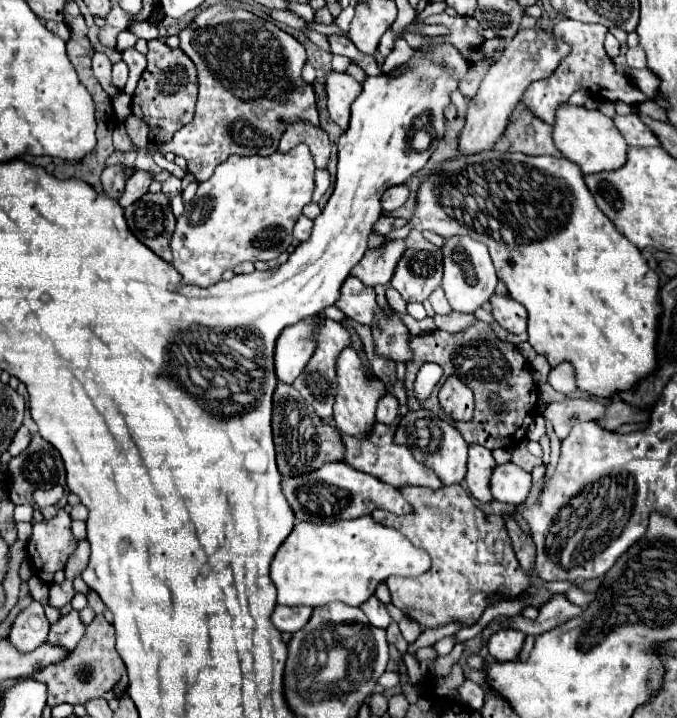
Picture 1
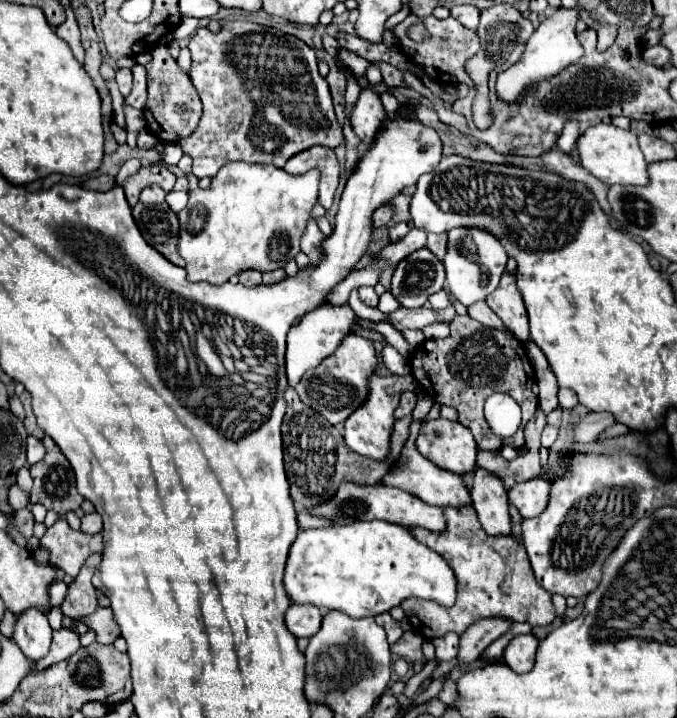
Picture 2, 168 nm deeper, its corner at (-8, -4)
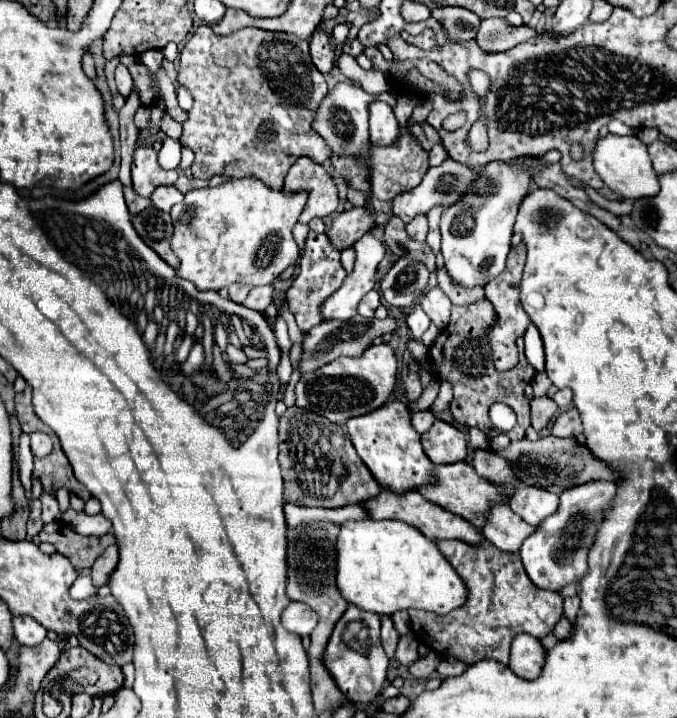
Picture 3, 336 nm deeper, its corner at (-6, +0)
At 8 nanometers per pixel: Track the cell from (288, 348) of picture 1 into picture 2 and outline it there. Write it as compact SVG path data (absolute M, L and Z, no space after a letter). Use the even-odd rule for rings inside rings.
M321 305L313 311L309 311L297 327L291 327L286 338L285 368L288 384L295 387L305 371L317 367L323 357L329 357L337 347L341 337L345 337L355 321L355 313L349 305Z

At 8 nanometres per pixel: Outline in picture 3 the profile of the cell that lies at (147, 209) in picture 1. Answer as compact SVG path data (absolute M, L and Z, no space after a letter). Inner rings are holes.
M151 205L133 217L133 227L161 259L165 259L175 269L179 267L179 259L169 247L169 239L173 237L173 223L169 213Z

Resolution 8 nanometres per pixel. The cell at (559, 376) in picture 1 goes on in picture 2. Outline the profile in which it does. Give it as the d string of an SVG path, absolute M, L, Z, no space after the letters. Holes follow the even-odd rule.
M559 389L559 405L563 409L573 409L577 403L577 395L571 389Z

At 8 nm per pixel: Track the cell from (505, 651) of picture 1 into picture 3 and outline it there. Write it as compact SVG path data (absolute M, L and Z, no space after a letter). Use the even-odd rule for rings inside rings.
M519 633L511 643L509 669L519 677L537 677L543 667L543 657L541 641L527 633Z

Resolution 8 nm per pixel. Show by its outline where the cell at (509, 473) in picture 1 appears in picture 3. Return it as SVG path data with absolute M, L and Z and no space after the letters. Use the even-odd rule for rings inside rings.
M523 485L517 489L517 493L511 497L509 507L527 523L537 525L541 519L551 515L557 509L559 497L555 493L549 493L547 489Z

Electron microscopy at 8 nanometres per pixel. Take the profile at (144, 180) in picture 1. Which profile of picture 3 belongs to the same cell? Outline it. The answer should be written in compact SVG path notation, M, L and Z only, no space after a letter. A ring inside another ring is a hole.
M137 147L133 155L133 189L141 197L149 197L159 185L173 185L177 181L177 171L163 169L157 163L157 151L153 147Z

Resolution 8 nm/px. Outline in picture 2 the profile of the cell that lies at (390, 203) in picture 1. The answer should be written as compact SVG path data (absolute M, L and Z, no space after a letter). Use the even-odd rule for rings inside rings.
M381 205L381 207L377 207L375 209L375 213L373 213L373 227L377 229L377 227L381 227L381 225L387 225L389 223L389 219L393 217L393 207L391 205Z

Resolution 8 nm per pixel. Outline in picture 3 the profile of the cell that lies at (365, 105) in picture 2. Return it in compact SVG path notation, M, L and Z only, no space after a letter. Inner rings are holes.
M373 101L369 109L369 139L375 145L391 145L399 135L393 109L383 101Z

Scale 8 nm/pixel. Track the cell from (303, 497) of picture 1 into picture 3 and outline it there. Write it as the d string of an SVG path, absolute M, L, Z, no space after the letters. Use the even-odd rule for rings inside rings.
M381 489L379 497L371 497L371 501L363 501L361 507L367 511L367 515L371 519L397 519L397 521L409 523L409 525L417 527L421 533L425 533L429 539L461 539L471 545L475 545L483 539L483 535L469 521L427 501L419 491L397 495L393 489Z

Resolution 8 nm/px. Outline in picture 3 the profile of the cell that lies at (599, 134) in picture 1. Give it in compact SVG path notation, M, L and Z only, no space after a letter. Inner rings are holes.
M607 133L605 137L597 137L593 149L593 167L603 183L613 191L619 193L623 199L639 199L639 197L653 197L659 193L657 173L651 167L651 159L647 153L647 145L639 141L635 135L613 135Z

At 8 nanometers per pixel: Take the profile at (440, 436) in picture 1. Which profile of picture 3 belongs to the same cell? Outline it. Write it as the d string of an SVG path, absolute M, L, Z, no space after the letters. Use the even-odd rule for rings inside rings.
M437 419L433 427L421 435L425 455L433 463L457 463L467 457L467 437L457 427Z

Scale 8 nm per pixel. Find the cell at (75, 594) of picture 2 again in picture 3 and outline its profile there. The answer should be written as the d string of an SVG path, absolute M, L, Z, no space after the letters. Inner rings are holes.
M117 545L107 547L107 549L105 549L97 559L95 559L95 563L93 563L93 567L91 567L91 579L93 579L95 589L99 589L101 585L107 583L107 579L109 579L111 571L115 569L117 561L119 561Z

